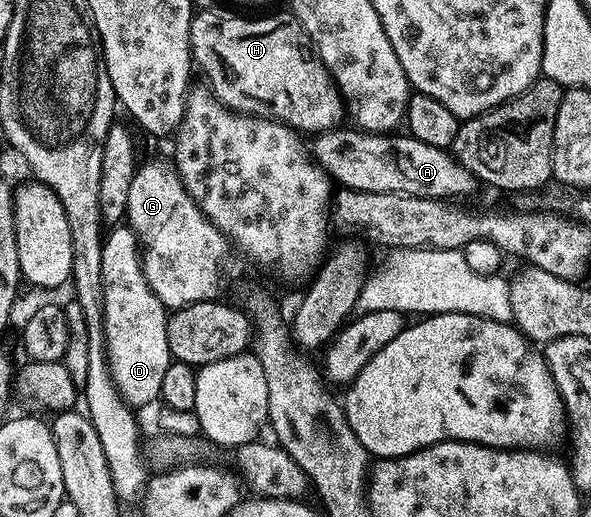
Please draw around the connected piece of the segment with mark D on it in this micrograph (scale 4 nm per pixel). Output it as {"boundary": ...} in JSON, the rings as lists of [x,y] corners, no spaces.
{"boundary":[[[127,226],[107,232],[102,249],[102,351],[112,386],[128,407],[138,409],[157,402],[170,356],[164,324],[166,308],[144,281],[138,251],[132,248],[133,236]]]}

